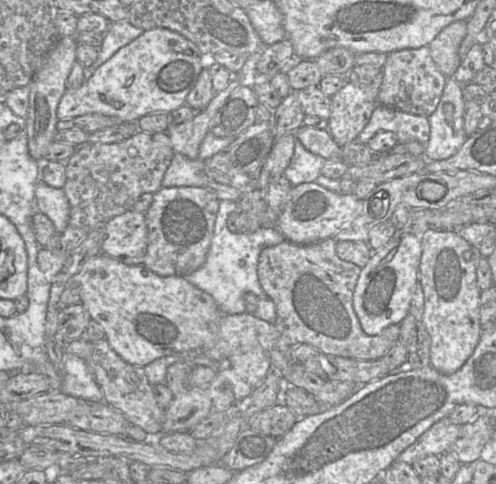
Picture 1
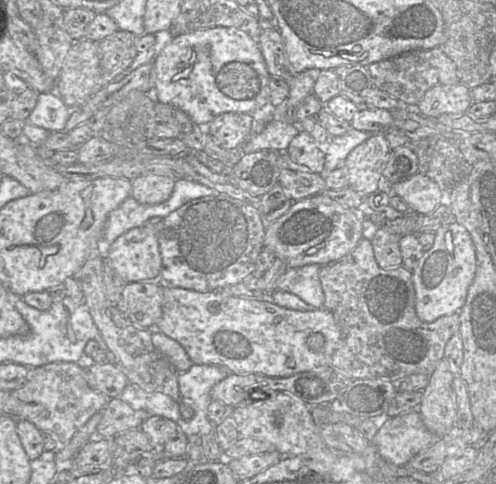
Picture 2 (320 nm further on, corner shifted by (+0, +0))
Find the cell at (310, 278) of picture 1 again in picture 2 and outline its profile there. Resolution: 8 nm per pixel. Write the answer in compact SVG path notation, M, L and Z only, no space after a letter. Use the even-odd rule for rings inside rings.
M362 239L345 257L320 266L319 279L324 293L324 309L330 311L339 326L342 338L332 355L331 365L350 379L381 378L396 382L406 376L431 374L444 357L446 343L458 333L458 313L423 322L415 310L415 289L410 270L400 266L381 268L374 256L371 240Z

